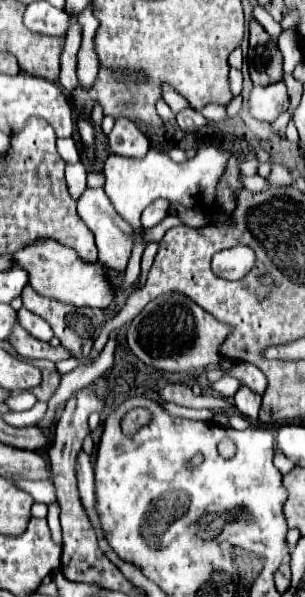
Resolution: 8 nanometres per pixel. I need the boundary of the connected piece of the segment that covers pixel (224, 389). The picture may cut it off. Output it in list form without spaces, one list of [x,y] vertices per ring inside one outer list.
[[[223,376],[221,380],[217,380],[215,384],[213,384],[213,388],[219,392],[219,394],[223,394],[223,396],[235,396],[235,392],[241,388],[241,386],[245,386],[239,378],[233,378],[233,376]]]

